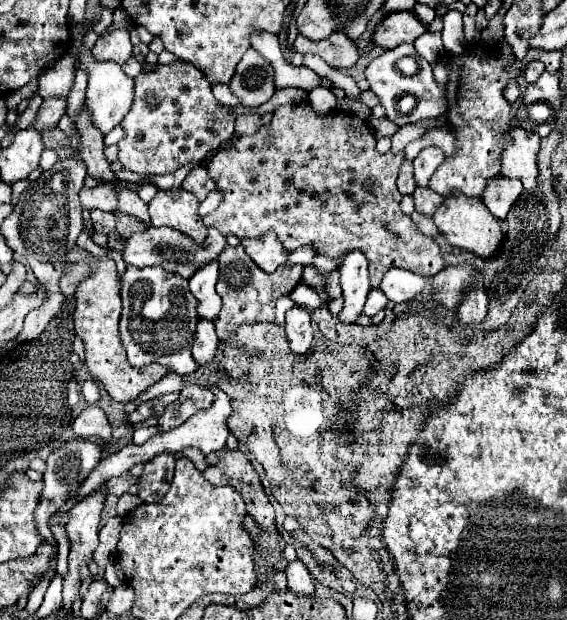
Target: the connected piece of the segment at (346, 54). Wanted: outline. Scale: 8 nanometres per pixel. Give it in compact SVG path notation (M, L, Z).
M337 31L329 39L323 41L311 41L303 35L297 35L293 41L293 47L297 53L315 53L319 55L327 65L335 69L349 69L359 61L359 49L353 41L345 37L345 33Z

